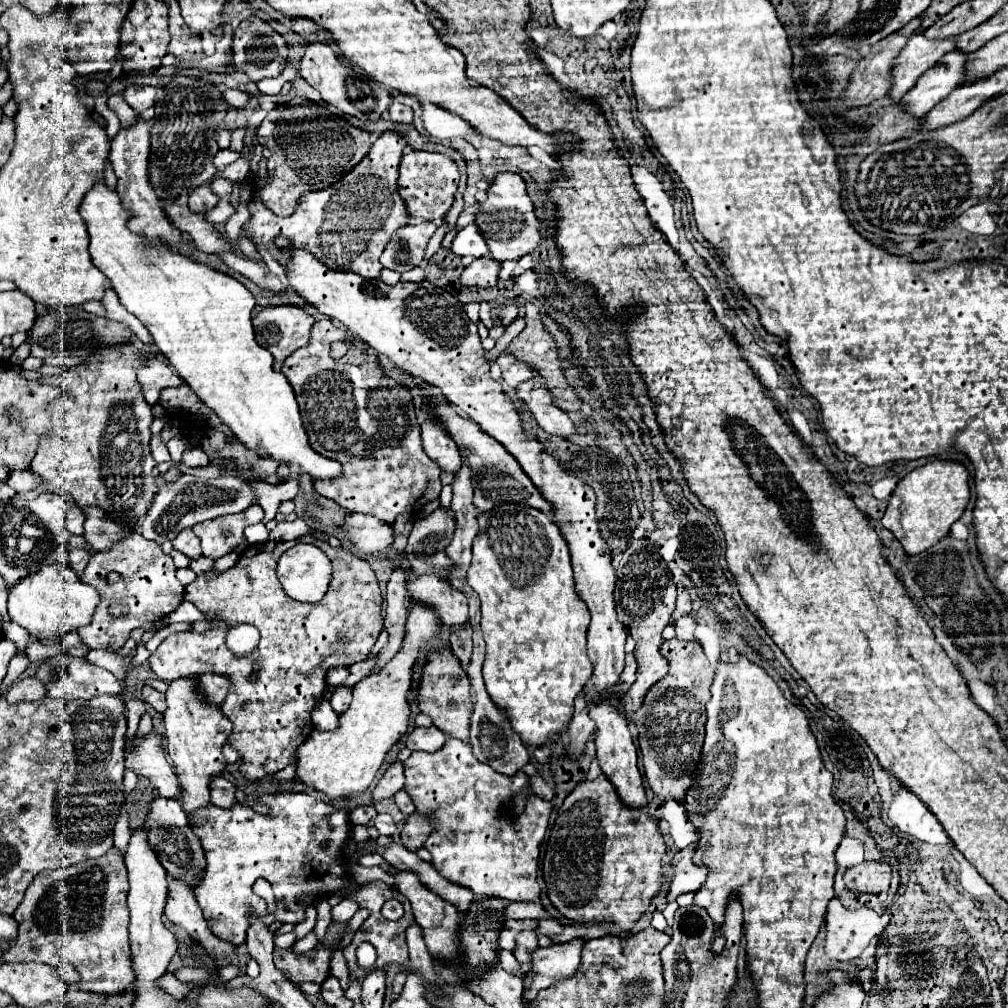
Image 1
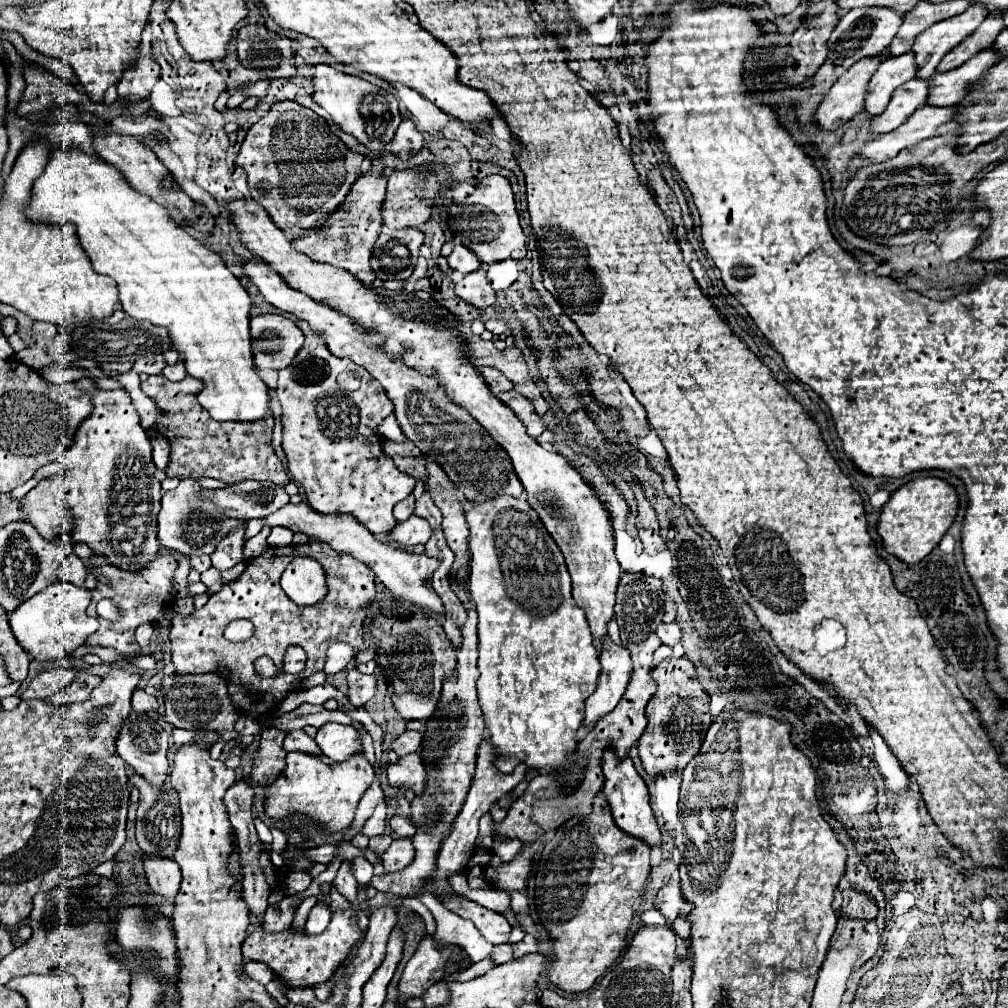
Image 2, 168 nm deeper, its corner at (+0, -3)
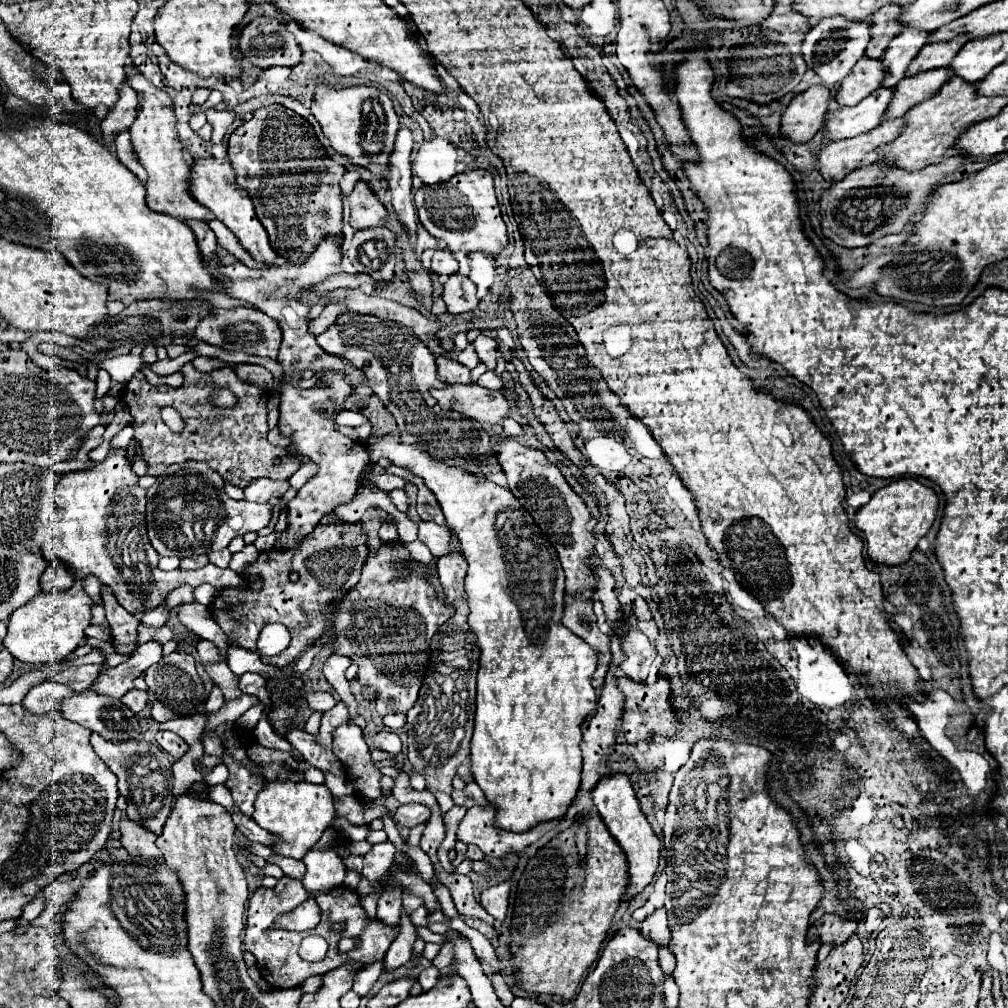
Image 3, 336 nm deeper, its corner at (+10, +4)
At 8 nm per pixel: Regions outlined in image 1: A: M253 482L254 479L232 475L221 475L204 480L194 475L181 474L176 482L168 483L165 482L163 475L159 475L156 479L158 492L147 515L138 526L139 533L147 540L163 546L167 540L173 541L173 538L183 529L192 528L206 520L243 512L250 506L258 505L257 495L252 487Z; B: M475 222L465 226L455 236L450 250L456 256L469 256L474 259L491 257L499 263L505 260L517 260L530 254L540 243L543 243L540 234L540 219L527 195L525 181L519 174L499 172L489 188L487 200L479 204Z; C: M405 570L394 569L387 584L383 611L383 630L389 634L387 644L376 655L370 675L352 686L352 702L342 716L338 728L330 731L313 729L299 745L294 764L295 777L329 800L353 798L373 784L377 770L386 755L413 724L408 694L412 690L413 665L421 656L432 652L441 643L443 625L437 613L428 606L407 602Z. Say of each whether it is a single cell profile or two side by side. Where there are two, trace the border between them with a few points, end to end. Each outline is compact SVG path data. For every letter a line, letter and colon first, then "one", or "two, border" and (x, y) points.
A: one
B: two, border (474, 222), (475, 227), (487, 246), (490, 256)
C: two, border (408, 602), (401, 646), (397, 653), (378, 672), (370, 675)

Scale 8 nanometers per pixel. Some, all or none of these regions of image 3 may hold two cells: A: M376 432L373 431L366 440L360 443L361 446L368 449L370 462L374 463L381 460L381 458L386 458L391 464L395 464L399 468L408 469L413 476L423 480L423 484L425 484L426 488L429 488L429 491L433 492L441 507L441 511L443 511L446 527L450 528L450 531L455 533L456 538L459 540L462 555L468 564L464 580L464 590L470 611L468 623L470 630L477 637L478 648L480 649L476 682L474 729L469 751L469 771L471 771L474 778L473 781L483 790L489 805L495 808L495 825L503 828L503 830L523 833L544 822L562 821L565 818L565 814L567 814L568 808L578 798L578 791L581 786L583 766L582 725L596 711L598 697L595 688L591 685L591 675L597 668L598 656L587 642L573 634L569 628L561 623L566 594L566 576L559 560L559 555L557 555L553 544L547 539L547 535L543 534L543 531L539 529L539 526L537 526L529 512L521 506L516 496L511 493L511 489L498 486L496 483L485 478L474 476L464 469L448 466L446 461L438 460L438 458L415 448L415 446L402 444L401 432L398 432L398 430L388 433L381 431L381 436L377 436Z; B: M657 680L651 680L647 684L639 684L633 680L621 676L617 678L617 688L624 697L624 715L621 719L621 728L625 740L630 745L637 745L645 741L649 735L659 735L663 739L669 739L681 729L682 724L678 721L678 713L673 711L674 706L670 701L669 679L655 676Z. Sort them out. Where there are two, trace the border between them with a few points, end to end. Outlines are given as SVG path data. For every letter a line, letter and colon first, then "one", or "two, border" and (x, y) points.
A: one
B: one

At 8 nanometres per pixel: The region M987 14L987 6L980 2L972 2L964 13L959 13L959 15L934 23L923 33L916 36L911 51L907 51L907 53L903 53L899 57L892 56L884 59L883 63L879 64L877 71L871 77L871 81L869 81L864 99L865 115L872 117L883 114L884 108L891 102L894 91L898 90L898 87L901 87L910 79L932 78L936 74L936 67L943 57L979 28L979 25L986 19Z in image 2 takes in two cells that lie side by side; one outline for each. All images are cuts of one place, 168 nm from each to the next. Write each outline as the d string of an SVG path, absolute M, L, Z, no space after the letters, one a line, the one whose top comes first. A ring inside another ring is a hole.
M972 2L964 13L934 23L916 36L911 49L916 56L917 78L932 78L943 57L979 28L987 14L987 6Z
M912 50L899 57L884 59L869 81L864 99L865 115L883 114L894 91L910 79L917 78L917 70L916 56Z

